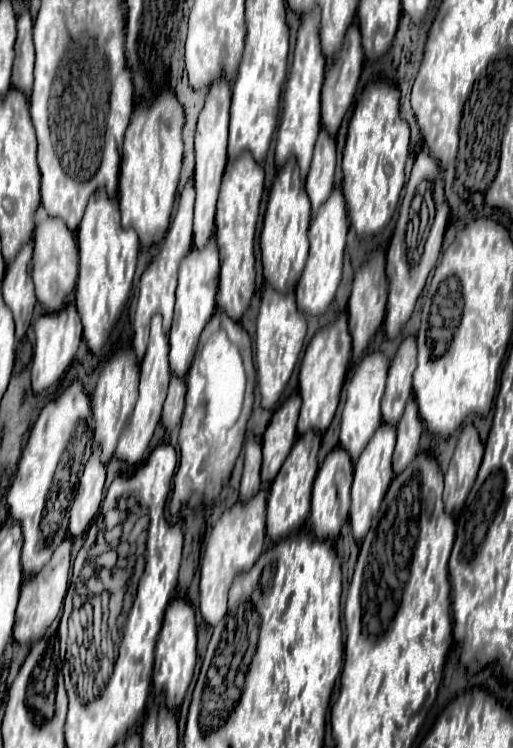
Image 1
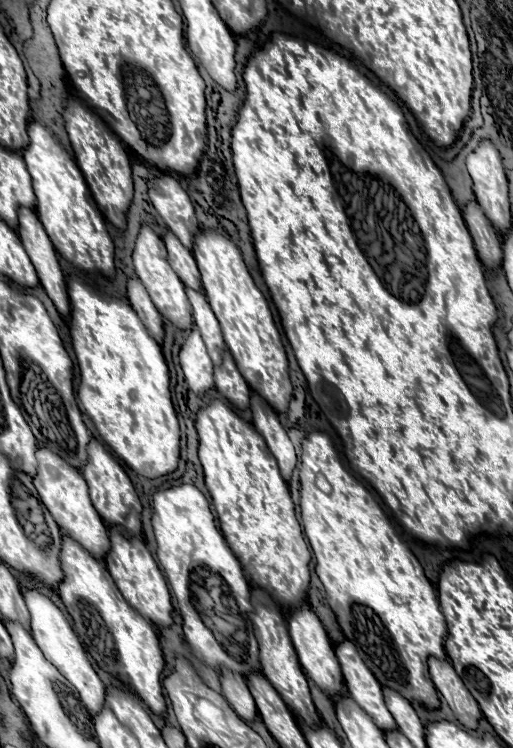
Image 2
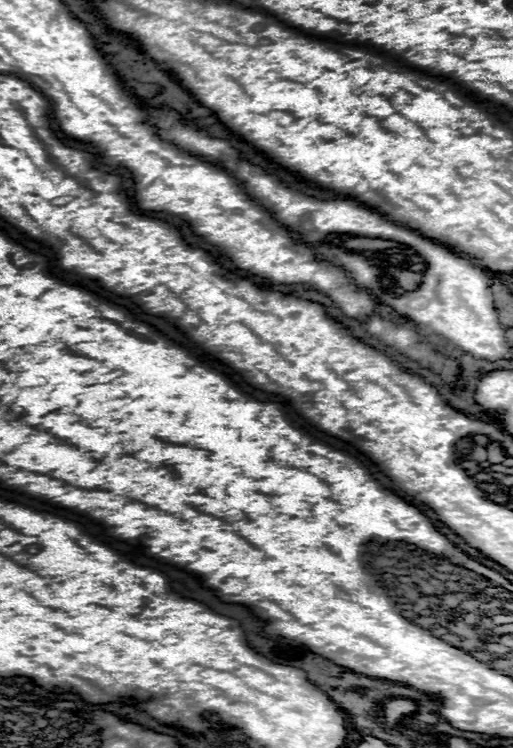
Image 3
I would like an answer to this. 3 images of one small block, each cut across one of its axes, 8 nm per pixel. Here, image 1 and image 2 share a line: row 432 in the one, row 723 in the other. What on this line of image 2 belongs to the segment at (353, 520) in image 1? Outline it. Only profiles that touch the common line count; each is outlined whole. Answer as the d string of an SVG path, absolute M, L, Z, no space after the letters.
M346 640L346 642L338 644L336 656L342 666L346 688L350 692L350 696L356 700L356 704L364 712L368 712L368 716L376 722L376 726L380 726L380 730L384 730L384 732L396 730L398 726L394 722L392 714L384 706L380 684L376 682L374 674L364 666L364 662L358 656L352 642Z

